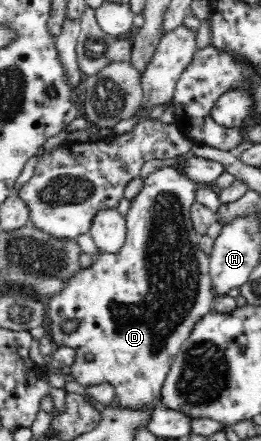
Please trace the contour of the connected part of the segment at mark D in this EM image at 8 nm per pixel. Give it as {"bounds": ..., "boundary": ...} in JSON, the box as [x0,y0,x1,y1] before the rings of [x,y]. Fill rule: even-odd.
{"bounds":[43,165,217,405],"boundary":[[[165,165],[149,173],[126,215],[128,228],[121,251],[93,257],[93,267],[83,270],[62,294],[46,304],[43,321],[46,335],[55,345],[72,347],[76,351],[75,361],[69,365],[74,381],[111,386],[120,405],[139,405],[151,401],[159,393],[195,319],[212,310],[217,293],[210,272],[211,260],[199,248],[201,236],[193,229],[190,214],[197,189],[204,186],[205,183],[191,177],[184,165]],[[68,318],[79,320],[80,325],[74,332],[65,334],[60,324]]]}

